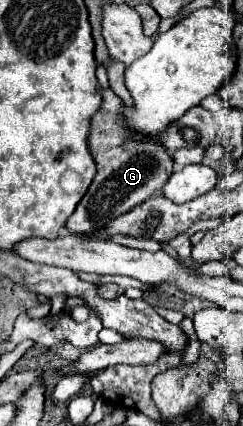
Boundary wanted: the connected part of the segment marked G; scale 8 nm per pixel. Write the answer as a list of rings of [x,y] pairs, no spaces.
[[[103,90],[101,110],[91,118],[89,150],[97,162],[97,176],[93,178],[87,194],[77,204],[73,218],[67,220],[67,228],[73,234],[89,234],[89,230],[103,228],[117,214],[129,212],[133,206],[145,202],[153,194],[161,192],[169,174],[173,174],[173,156],[167,148],[149,136],[141,136],[127,126],[123,116],[123,100],[113,90]]]

